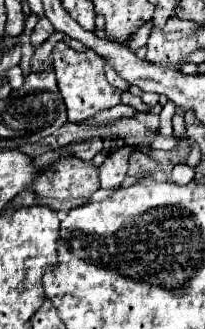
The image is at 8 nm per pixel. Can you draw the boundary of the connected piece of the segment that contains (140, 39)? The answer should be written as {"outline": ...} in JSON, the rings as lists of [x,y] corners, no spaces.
{"outline":[[[149,21],[147,25],[143,25],[143,27],[135,33],[135,35],[133,35],[133,39],[131,39],[131,43],[127,43],[127,47],[129,47],[131,51],[137,51],[139,47],[147,45],[147,39],[149,39],[151,29],[153,29],[153,21]]]}

